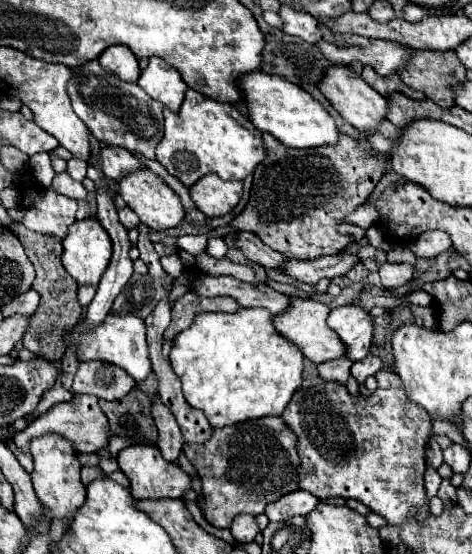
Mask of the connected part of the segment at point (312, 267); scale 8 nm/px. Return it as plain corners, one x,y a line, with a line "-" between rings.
335,254
335,256
321,256
321,258
313,258
313,260
287,260
281,264
281,270
305,284
315,286
321,278
335,278
335,276
343,276
345,272
349,272
353,266
357,264
355,256
343,256
343,254

